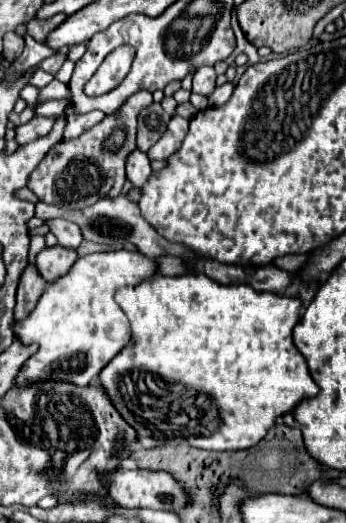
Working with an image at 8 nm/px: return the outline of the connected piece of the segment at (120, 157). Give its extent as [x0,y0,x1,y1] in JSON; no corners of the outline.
[28,92,152,210]

